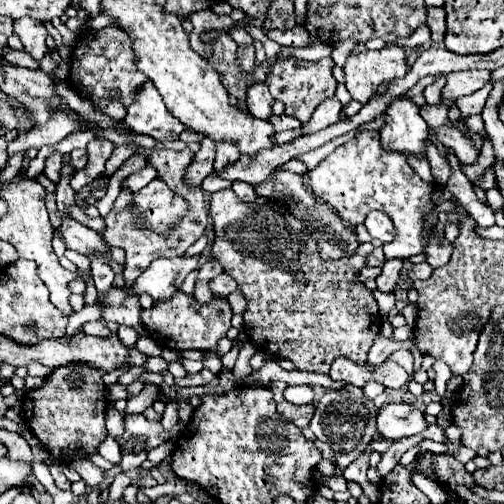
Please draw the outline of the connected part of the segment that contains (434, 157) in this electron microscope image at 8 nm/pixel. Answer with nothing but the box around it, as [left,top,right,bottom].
[428,140,452,184]

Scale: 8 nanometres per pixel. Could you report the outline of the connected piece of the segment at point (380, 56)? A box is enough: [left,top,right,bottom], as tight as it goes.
[342,44,408,104]

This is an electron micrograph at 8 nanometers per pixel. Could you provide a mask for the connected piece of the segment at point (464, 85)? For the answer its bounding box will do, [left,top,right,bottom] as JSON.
[442,70,490,102]

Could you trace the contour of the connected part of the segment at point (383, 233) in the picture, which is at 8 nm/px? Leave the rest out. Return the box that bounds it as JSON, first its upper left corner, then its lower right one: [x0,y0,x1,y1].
[364,210,396,242]

